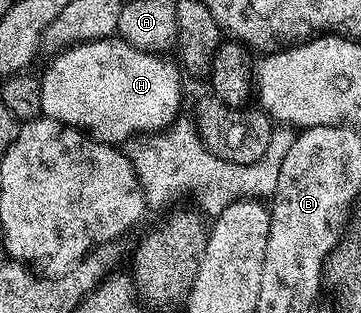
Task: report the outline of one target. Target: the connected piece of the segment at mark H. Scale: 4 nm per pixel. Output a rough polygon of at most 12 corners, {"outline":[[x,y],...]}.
{"outline":[[121,39],[63,48],[41,116],[114,143],[173,123],[183,77]]}

